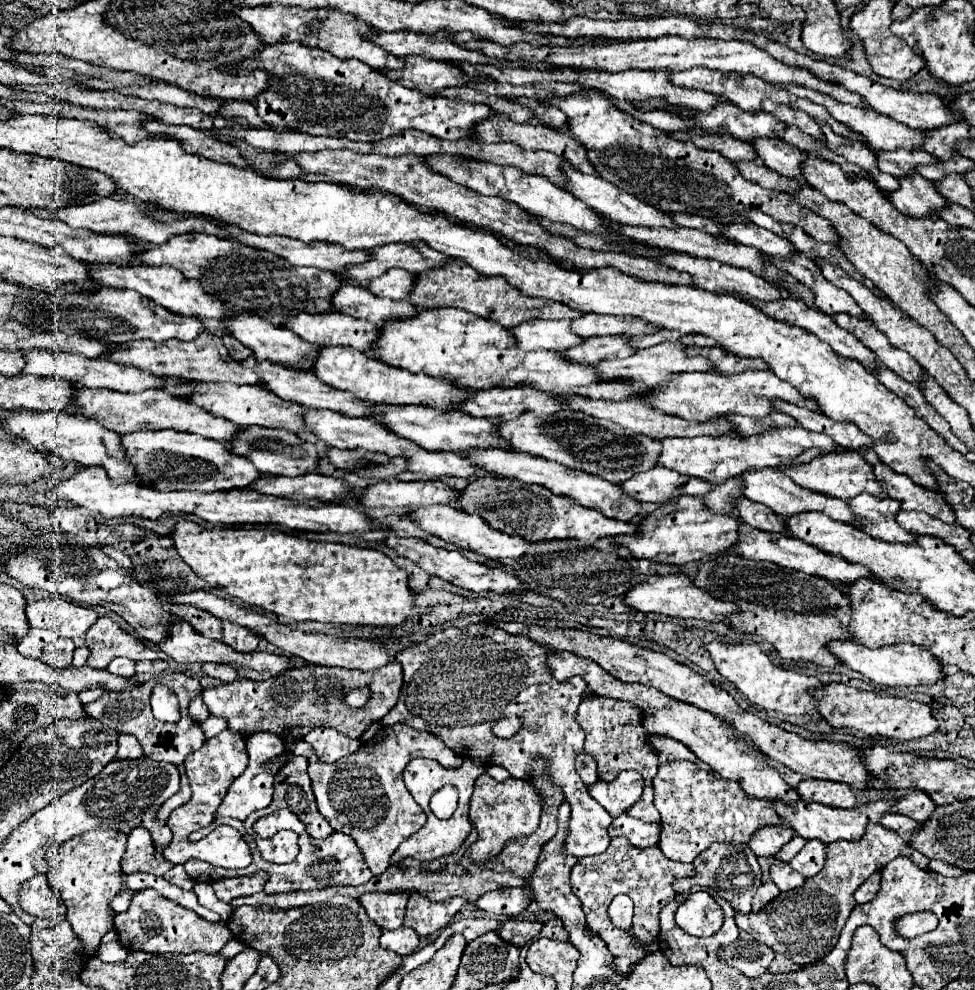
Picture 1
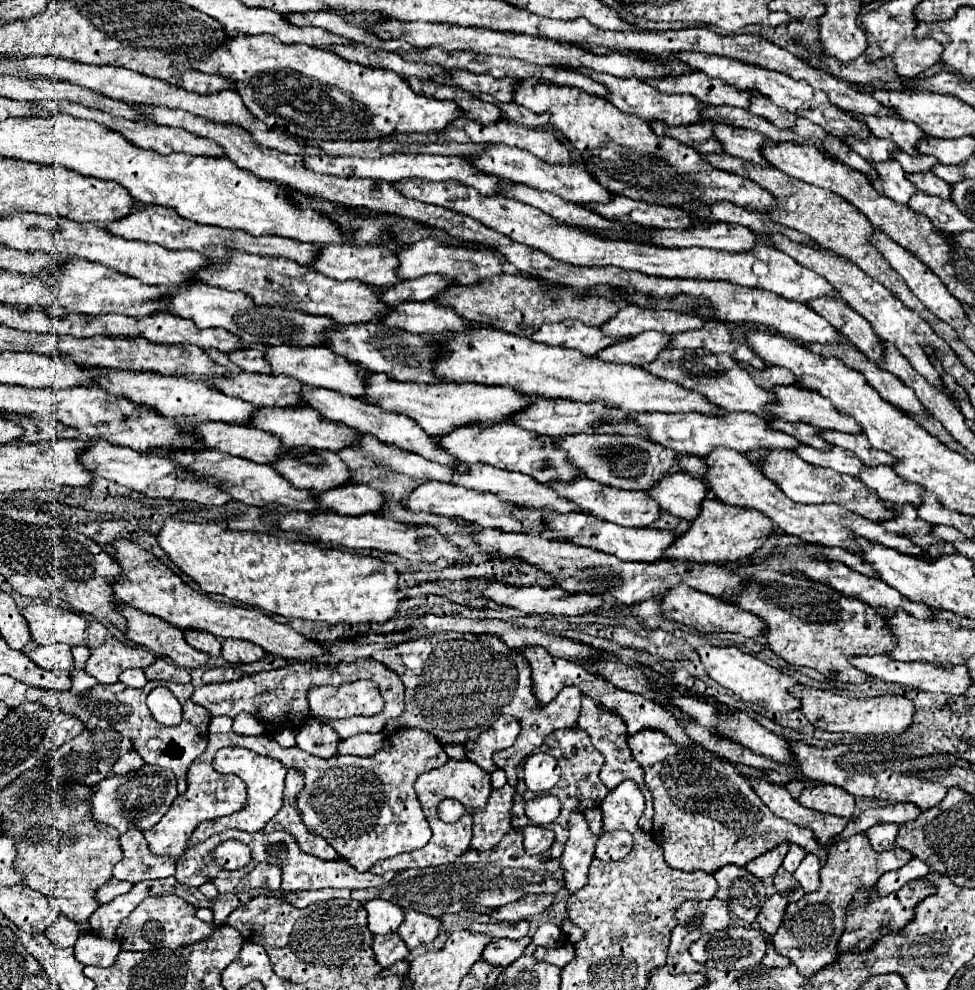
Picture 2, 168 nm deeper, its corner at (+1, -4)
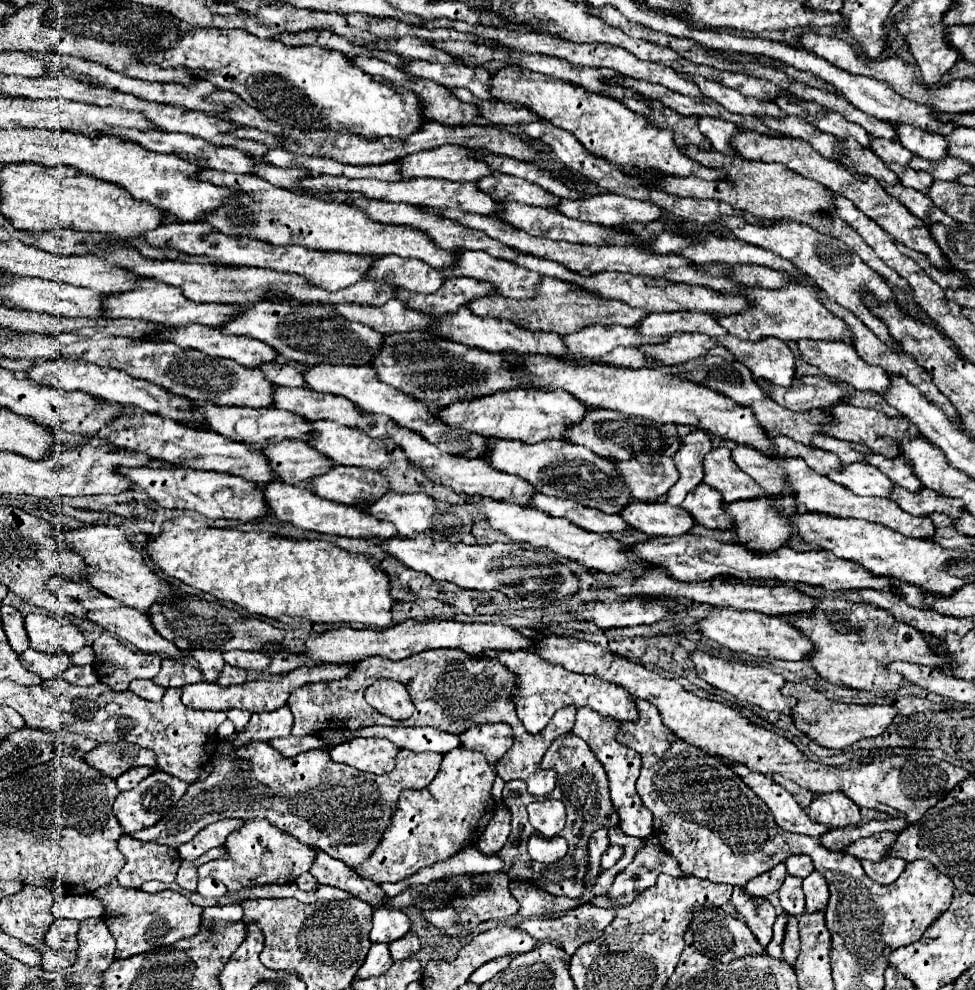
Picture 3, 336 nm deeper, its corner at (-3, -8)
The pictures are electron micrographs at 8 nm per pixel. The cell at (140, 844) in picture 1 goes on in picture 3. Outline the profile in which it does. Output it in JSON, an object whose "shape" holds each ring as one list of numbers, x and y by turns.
{"shape":[[124,834,118,840,118,850,124,854,126,864,120,870,120,886,124,888,140,888,140,884,148,880,158,882,174,882,180,856,174,848,154,842,134,840]]}

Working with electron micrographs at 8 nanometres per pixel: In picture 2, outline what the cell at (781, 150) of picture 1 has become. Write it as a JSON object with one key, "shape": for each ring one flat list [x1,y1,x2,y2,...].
{"shape":[[714,124,714,134,722,142,726,154,754,164,768,164,768,160,762,156,762,146,766,140,764,134,730,124]]}

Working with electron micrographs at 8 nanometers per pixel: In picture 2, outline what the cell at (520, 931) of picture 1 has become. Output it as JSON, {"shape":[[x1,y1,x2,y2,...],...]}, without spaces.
{"shape":[[524,936,520,940,508,940,508,938,502,938,502,940,492,940,484,952,482,952,482,958,488,960,492,966,502,966,506,968,508,964,512,964,514,960,518,960,524,952,524,948,530,944,530,936]]}

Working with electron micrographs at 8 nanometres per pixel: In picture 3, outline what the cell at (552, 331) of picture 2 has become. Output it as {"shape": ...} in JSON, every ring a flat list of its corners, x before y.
{"shape":[[590,326,584,328,576,334,562,336,568,350,576,358,600,358,608,354,616,346,644,346,644,344,662,344,668,340,666,336,660,338,650,338,650,336,640,336,636,328,626,328,626,326]]}

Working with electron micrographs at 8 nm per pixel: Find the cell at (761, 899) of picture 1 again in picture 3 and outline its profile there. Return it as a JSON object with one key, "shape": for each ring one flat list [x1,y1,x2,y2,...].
{"shape":[[796,916,788,918,782,952,784,952,784,960,790,966,796,966,796,956,800,954,800,936,798,936,798,920,796,920]]}

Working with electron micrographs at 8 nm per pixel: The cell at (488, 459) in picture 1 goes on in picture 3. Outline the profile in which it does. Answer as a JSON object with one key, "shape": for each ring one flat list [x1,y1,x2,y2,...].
{"shape":[[632,502,620,516,648,536,682,536,696,524,684,508,654,502]]}

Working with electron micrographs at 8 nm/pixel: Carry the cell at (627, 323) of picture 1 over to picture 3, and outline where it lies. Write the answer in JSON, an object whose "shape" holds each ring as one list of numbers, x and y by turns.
{"shape":[[662,312,648,314,638,332,644,336,672,336,680,332,700,332,712,338,726,336,728,330,722,328,714,316,704,316,702,312]]}

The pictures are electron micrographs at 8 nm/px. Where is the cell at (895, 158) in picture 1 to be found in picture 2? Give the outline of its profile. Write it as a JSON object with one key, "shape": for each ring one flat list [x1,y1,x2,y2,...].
{"shape":[[880,138,868,140,868,146,870,146,870,154,872,154,870,158,872,158,872,162,892,160,892,154,898,152,896,144,892,144,892,142,888,142,888,140,880,140]]}

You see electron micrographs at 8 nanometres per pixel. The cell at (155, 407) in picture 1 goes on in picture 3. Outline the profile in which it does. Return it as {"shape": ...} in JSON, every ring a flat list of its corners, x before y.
{"shape":[[282,440,262,446,262,452,268,456,268,460,272,460,272,470,286,484,308,482,336,466,336,462,332,462,328,456,300,440]]}

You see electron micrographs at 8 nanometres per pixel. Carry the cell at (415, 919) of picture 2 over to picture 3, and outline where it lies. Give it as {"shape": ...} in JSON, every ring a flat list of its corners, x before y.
{"shape":[[408,932,406,936,402,936,400,940,390,944,390,956,394,962,398,960,406,960,412,954,416,954,420,950,420,938,414,932]]}

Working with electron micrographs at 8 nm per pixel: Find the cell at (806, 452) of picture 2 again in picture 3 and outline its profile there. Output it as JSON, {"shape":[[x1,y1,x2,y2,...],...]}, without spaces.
{"shape":[[850,464,844,466,844,472,830,472,828,478,834,480,836,484,844,484,858,496,890,498,894,488,892,480,870,464]]}

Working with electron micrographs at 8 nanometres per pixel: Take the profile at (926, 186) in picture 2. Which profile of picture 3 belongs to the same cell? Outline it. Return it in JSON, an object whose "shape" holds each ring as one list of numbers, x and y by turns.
{"shape":[[890,164,888,168,892,168,892,172,896,172,896,176,900,176,900,182,908,188,914,188,918,192,928,192,930,184,934,182,934,178,928,172,916,172,910,166,900,166,900,164]]}

